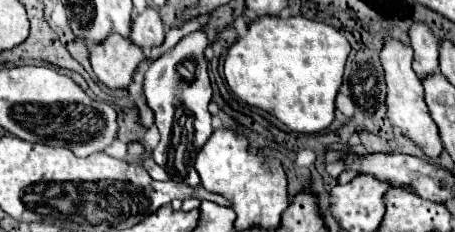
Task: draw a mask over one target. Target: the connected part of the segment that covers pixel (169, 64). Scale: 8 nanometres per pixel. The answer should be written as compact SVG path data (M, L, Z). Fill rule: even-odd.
M191 32L177 42L171 52L165 52L153 60L143 78L143 92L149 108L155 112L155 126L161 134L161 140L151 156L169 174L169 178L189 186L201 184L195 170L195 156L213 132L211 114L207 110L211 100L211 82L205 58L207 46L209 38L205 32Z

